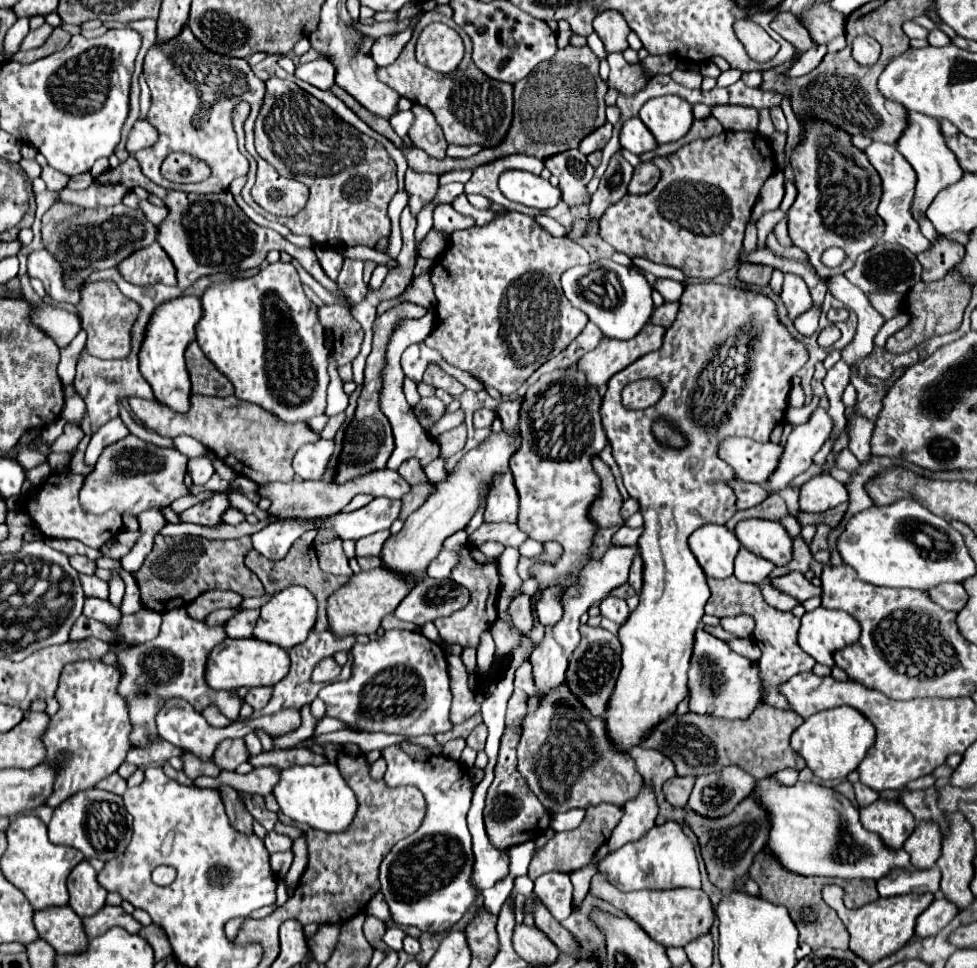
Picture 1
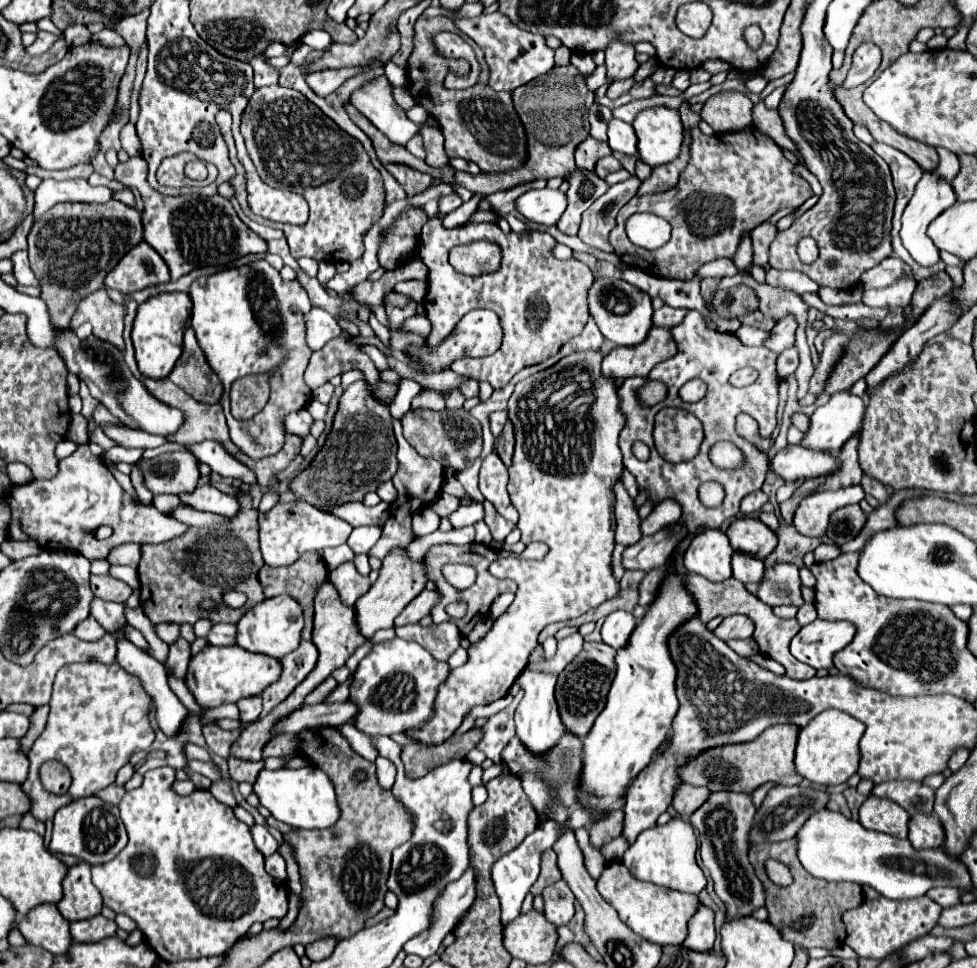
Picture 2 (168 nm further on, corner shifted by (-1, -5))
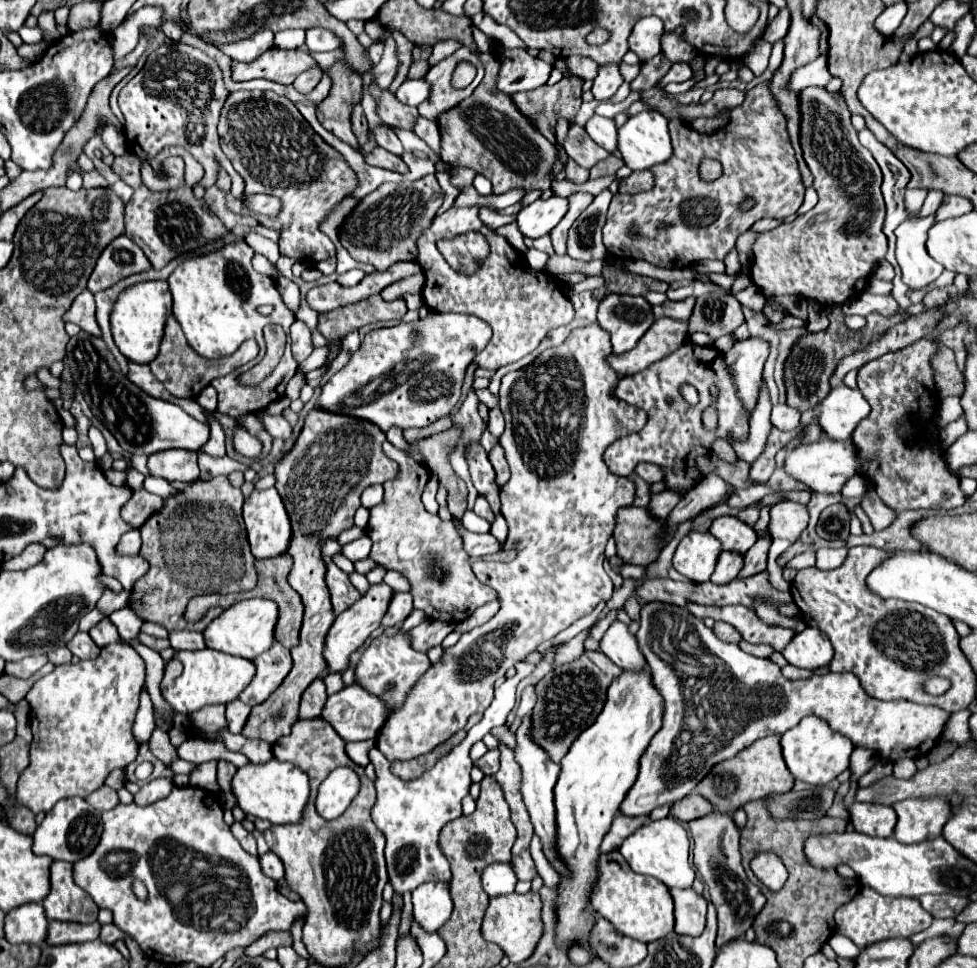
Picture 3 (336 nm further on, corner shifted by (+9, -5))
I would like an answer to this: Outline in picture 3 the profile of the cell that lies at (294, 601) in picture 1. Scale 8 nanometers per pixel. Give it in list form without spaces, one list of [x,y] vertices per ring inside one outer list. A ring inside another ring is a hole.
[[[244,599],[234,603],[222,615],[218,615],[204,631],[206,647],[222,651],[228,655],[254,659],[258,653],[264,653],[274,643],[274,625],[278,619],[278,607],[270,599]]]

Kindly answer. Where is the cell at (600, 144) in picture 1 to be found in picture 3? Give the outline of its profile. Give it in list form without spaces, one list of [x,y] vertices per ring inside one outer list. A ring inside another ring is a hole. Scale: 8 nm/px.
[[[570,159],[568,165],[566,165],[566,181],[584,183],[584,181],[588,181],[588,171],[582,169],[580,165],[576,165],[576,163]]]

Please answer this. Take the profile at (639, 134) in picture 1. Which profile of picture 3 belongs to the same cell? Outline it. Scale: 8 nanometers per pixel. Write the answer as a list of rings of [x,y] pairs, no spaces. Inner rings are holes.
[[[594,115],[586,123],[586,133],[592,137],[594,143],[604,147],[608,153],[616,151],[616,125],[612,119]]]

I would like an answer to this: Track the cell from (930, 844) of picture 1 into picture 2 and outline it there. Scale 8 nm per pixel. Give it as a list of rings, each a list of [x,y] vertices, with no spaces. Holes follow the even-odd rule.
[[[936,815],[910,817],[910,843],[916,851],[938,849],[944,845],[944,829]]]

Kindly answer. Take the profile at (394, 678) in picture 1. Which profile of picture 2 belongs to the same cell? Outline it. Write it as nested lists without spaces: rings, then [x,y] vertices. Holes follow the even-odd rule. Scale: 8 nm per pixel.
[[[394,637],[374,645],[360,661],[350,685],[350,701],[358,707],[354,727],[366,735],[394,735],[426,725],[434,717],[438,687],[448,679],[448,673],[448,663],[434,659],[414,641]]]

